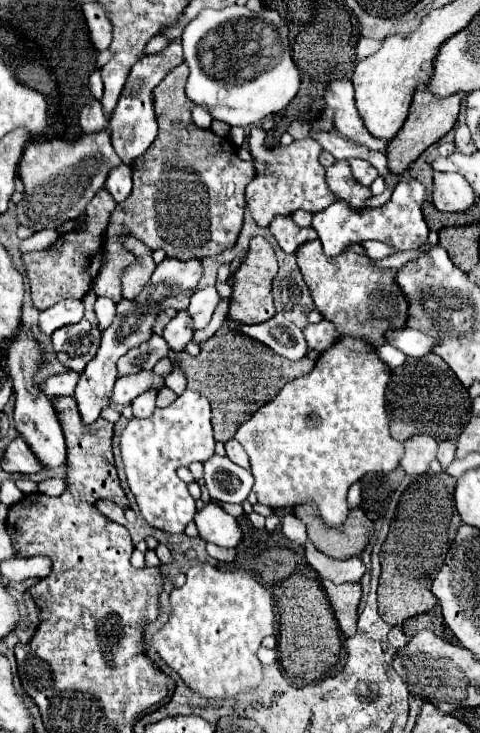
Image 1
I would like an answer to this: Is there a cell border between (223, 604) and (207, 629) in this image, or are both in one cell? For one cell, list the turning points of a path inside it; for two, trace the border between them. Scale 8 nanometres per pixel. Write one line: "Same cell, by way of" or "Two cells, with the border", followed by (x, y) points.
Same cell, by way of (216, 618)

